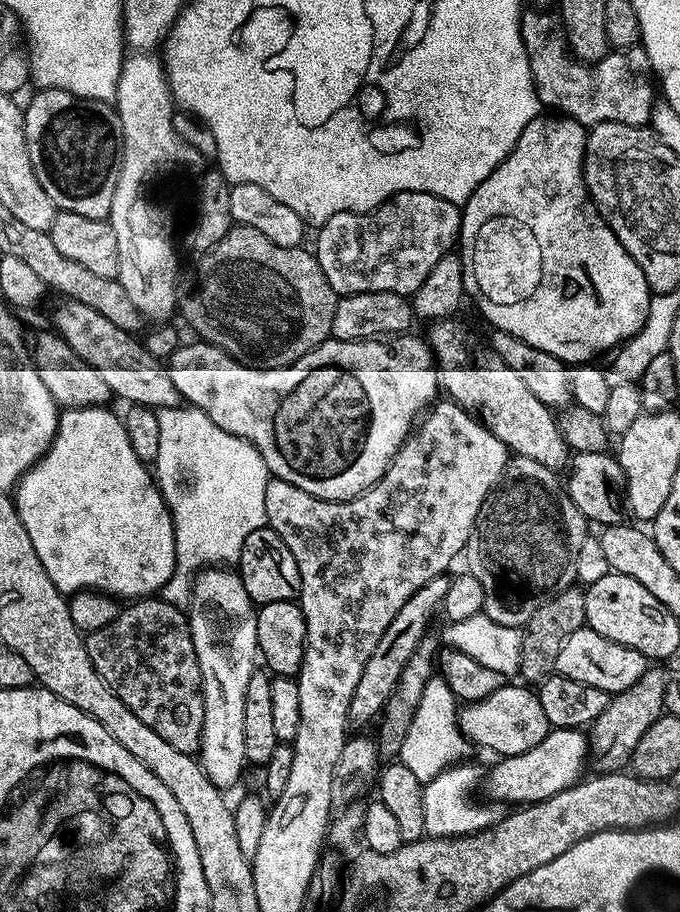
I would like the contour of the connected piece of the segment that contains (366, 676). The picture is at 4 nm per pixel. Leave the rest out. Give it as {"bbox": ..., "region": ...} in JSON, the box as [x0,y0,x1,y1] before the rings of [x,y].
{"bbox":[348,575,449,730],"region":[[[447,575],[435,576],[418,590],[418,594],[413,594],[410,599],[402,605],[402,610],[394,614],[390,626],[386,626],[382,638],[378,641],[378,646],[370,654],[365,668],[362,670],[362,678],[358,678],[358,687],[354,689],[354,694],[350,697],[350,710],[348,711],[348,723],[353,729],[360,730],[363,724],[379,717],[384,708],[388,705],[391,696],[396,695],[396,683],[406,670],[406,662],[410,662],[410,654],[418,648],[421,640],[429,633],[428,622],[432,614],[443,605],[446,598],[446,586],[449,577]]]}

